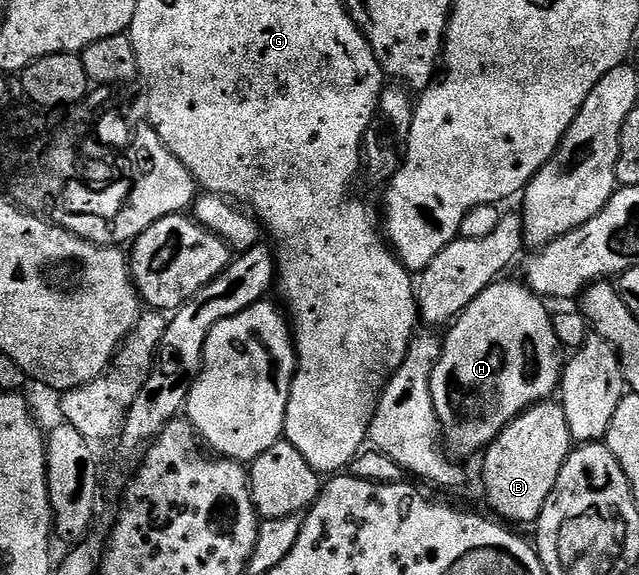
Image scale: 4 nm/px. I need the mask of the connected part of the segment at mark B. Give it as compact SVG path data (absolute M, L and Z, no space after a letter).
M561 402L536 403L523 415L516 416L484 451L482 483L491 509L511 519L508 520L511 524L537 524L571 450L568 417L564 417Z

